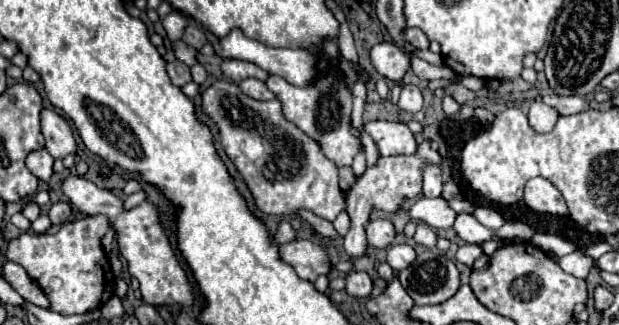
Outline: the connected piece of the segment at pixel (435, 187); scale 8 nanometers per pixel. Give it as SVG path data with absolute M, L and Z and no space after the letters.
M436 165L424 169L424 195L426 197L440 197L442 195L442 173Z

